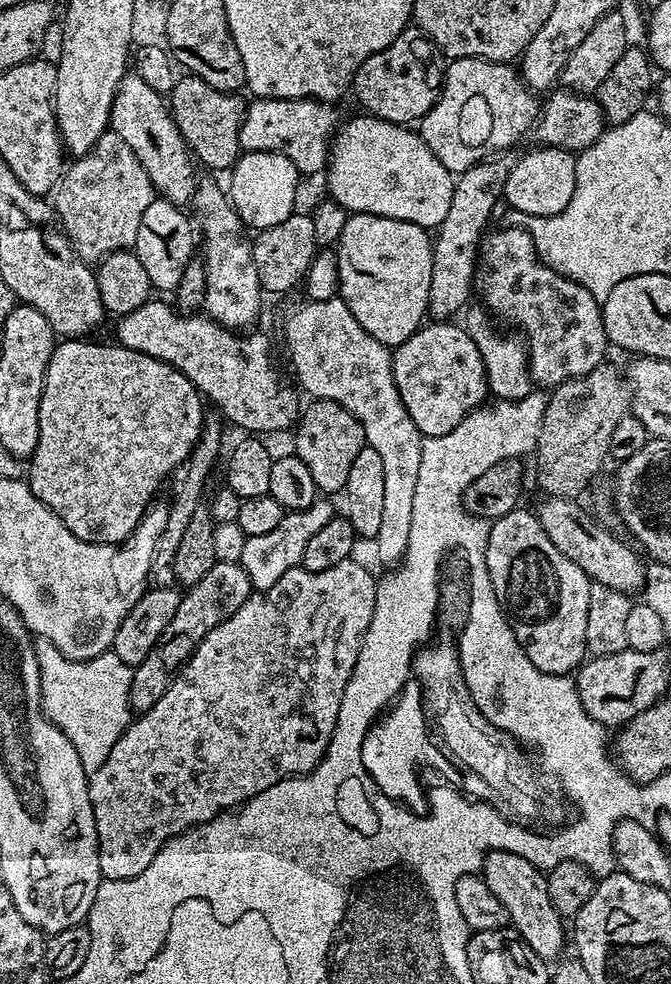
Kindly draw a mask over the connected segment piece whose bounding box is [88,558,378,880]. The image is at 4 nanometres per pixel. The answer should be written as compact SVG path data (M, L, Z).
M349 558L338 562L338 566L330 566L330 570L321 572L307 572L303 566L297 566L282 574L282 578L274 582L274 586L253 591L232 617L214 626L201 638L187 663L173 676L166 694L162 694L162 698L158 698L156 705L150 706L148 712L139 713L122 734L122 738L114 742L114 750L110 750L106 762L102 762L102 766L98 766L98 770L88 778L90 806L94 810L94 826L98 834L98 866L103 879L125 880L142 874L142 870L146 870L146 866L154 862L154 854L158 854L158 850L162 850L162 846L166 846L166 842L170 842L175 836L181 836L199 824L210 822L215 816L223 816L245 800L262 794L262 790L270 790L270 786L278 782L310 773L320 765L330 738L336 732L342 694L358 662L366 622L371 620L376 605L377 577L372 577L362 565L355 564L354 561L355 559Z

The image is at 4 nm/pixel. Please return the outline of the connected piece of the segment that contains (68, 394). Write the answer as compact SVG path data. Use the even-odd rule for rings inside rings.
M64 338L56 345L50 358L50 366L46 370L44 389L42 390L42 402L38 410L38 446L30 457L29 466L26 468L26 483L50 511L78 538L85 540L87 544L118 544L124 543L130 533L138 526L138 522L144 516L148 505L157 499L160 483L167 481L175 473L176 469L183 465L191 454L192 448L198 442L200 431L204 428L206 413L205 401L202 399L196 387L182 375L177 368L171 368L166 362L158 358L150 358L138 350L121 348L115 342L109 344L91 344L88 338Z

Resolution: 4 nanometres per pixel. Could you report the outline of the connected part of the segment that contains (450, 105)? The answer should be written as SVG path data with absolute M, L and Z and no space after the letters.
M462 58L447 65L444 87L440 89L440 96L433 108L418 121L418 133L448 172L459 174L497 154L504 154L527 132L529 135L533 131L536 121L540 119L542 104L540 100L536 101L537 93L528 87L523 75L512 67L508 62L482 58Z

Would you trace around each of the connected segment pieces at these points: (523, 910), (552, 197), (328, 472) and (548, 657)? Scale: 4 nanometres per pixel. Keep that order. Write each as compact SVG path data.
M509 852L488 853L484 858L482 875L494 898L506 906L511 927L516 929L526 946L530 946L530 950L534 950L534 954L541 956L545 962L555 961L564 948L566 920L558 914L558 910L554 910L554 902L550 902L547 875L526 858Z
M533 147L533 152L528 152L517 164L513 163L508 172L503 199L508 200L508 208L513 212L530 214L531 216L553 216L566 206L570 206L570 198L574 198L574 186L576 185L576 156L567 152L564 148Z
M313 399L311 403L305 412L303 409L302 419L295 429L294 454L302 458L302 462L306 462L321 493L343 493L350 478L350 469L354 467L354 458L358 458L358 454L366 447L364 427L358 422L358 418L354 418L354 414L350 414L350 410L346 410L338 402Z
M517 506L510 514L491 521L486 566L500 609L526 650L526 658L548 674L575 673L589 655L586 610L590 610L593 581L554 546L535 511Z

